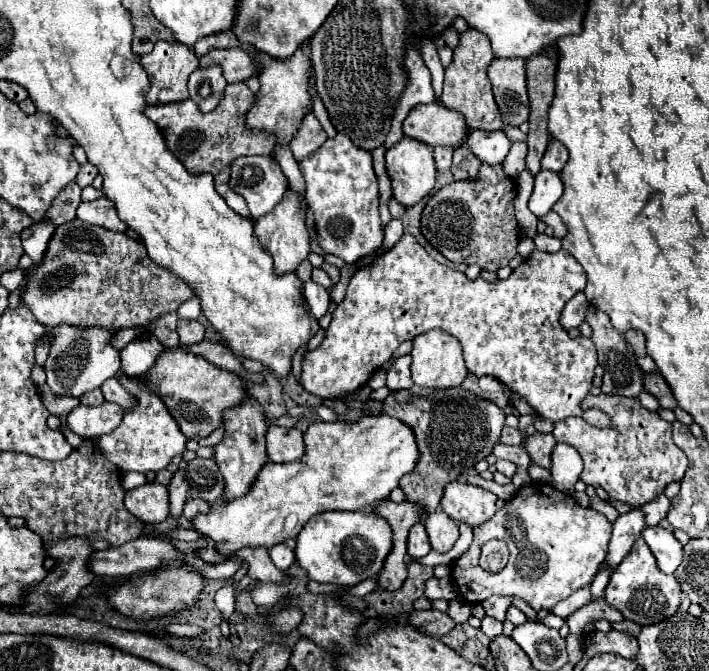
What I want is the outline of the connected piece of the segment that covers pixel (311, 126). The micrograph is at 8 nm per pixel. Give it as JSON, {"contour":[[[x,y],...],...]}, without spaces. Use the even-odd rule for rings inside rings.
{"contour":[[[308,113],[300,131],[292,139],[290,149],[296,157],[296,161],[300,161],[300,159],[306,159],[306,155],[312,155],[314,151],[318,151],[326,139],[328,139],[328,135],[324,133],[320,121],[312,113]]]}

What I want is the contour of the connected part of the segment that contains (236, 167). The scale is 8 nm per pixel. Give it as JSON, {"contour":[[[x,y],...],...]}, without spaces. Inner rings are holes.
{"contour":[[[238,157],[232,163],[230,187],[246,199],[250,215],[258,219],[280,203],[286,191],[286,177],[274,157]]]}

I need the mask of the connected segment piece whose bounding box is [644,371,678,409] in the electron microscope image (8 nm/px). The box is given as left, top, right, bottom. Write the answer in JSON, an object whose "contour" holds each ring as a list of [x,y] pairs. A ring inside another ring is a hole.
{"contour":[[[658,371],[646,375],[644,387],[646,387],[648,393],[652,393],[652,395],[660,401],[660,405],[662,405],[664,409],[676,409],[676,407],[678,407],[676,397],[672,397],[672,389],[668,389],[666,379],[664,379]]]}

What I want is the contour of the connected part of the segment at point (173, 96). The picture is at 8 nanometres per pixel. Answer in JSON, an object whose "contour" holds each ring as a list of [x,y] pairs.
{"contour":[[[156,43],[150,55],[140,57],[142,67],[150,77],[148,105],[166,105],[188,99],[188,77],[198,69],[198,59],[192,49],[182,43]]]}

